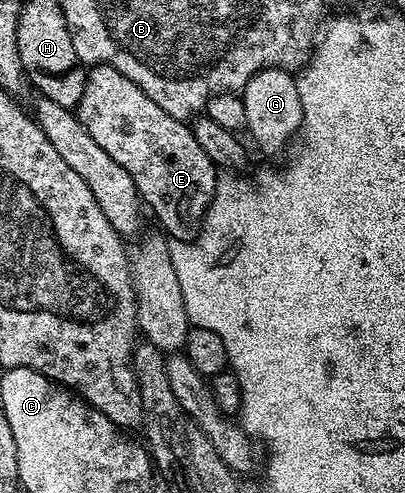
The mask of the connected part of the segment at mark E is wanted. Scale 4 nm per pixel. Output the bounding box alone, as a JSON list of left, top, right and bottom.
[78,64,218,242]

